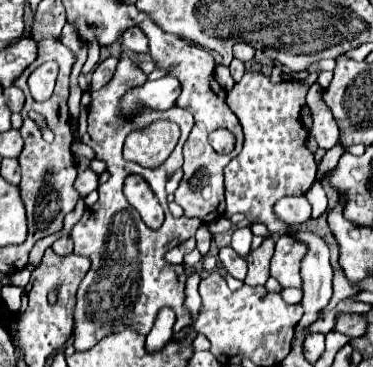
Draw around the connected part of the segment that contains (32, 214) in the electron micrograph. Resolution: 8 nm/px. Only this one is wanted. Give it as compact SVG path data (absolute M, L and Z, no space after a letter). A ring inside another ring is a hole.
M43 39L39 43L39 55L37 59L25 69L25 73L17 79L17 87L25 93L27 103L25 109L21 111L23 115L23 127L19 129L23 139L25 139L25 147L19 155L19 165L21 165L21 195L25 201L25 209L27 209L27 221L29 221L29 235L27 237L45 237L45 235L53 235L57 231L63 229L63 219L69 211L73 211L79 193L75 191L75 179L77 179L77 167L75 167L75 159L71 153L71 117L69 117L69 107L67 107L67 99L69 99L69 75L71 75L71 67L75 63L75 55L69 47L65 47L61 43L61 39ZM45 61L57 61L59 63L59 81L57 81L57 89L53 93L53 97L45 103L37 103L27 87L27 77ZM29 111L39 111L41 115L47 117L49 127L55 133L55 141L49 145L43 141L41 131L37 129L35 121L29 117Z

